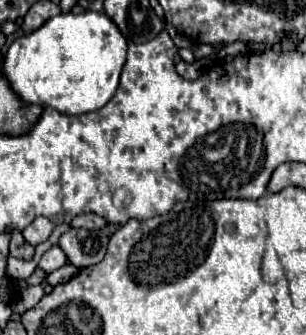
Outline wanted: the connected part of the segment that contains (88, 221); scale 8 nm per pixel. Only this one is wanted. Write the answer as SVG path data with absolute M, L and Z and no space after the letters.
M84 213L84 215L78 215L74 221L72 221L72 227L84 227L84 229L102 229L106 227L106 219L96 215L96 213Z

